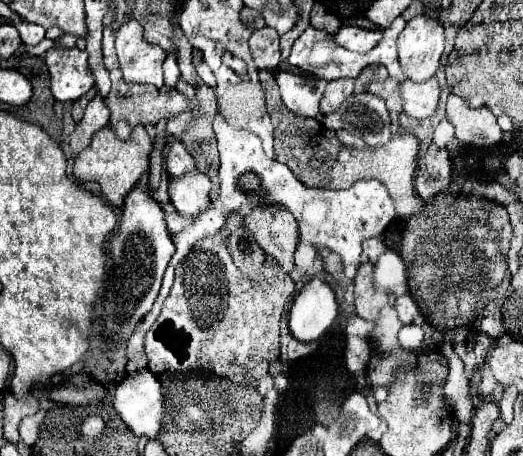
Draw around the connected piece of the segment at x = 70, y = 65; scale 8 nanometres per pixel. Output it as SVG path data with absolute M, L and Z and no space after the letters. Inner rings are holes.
M54 46L46 52L50 72L50 88L58 102L72 102L94 88L94 74L88 66L88 52L64 46Z

